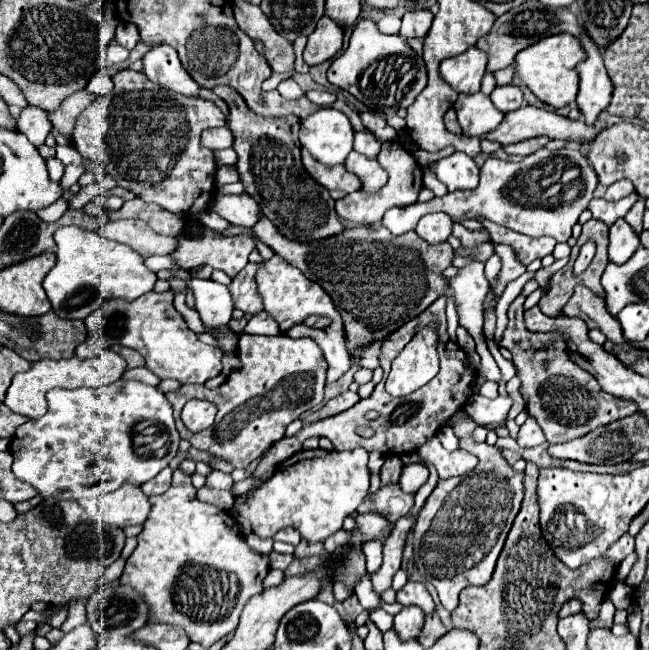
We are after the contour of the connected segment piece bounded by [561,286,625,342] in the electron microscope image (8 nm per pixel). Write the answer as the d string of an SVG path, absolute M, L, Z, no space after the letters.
M575 286L575 292L569 298L569 302L563 306L561 314L563 316L577 316L577 318L585 320L589 328L601 330L607 336L607 340L611 340L611 342L625 340L623 332L621 332L621 324L617 322L617 318L613 318L605 310L603 298L585 286Z

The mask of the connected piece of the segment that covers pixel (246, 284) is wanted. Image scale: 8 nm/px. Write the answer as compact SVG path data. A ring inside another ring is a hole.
M247 264L247 268L243 268L243 272L239 272L239 276L235 276L227 286L233 298L233 306L249 316L263 310L263 302L255 284L257 268L259 268L257 264Z

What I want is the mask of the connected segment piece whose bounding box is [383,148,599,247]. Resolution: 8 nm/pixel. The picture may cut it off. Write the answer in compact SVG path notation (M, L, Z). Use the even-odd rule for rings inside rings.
M541 148L539 152L535 152L531 156L525 156L525 160L519 162L519 164L503 162L503 160L497 160L497 158L491 156L491 158L487 158L487 162L481 168L481 180L479 180L479 186L475 190L471 190L471 192L449 192L443 198L433 198L433 200L423 202L423 204L415 202L415 204L409 204L407 208L391 208L383 216L383 226L391 234L401 236L401 234L413 230L421 216L431 214L431 212L447 212L451 218L461 218L461 220L487 218L487 220L491 220L499 226L505 226L509 230L513 230L513 232L519 232L519 234L525 234L525 236L531 236L531 238L551 236L557 242L567 242L570 247L573 247L576 244L576 239L571 236L571 228L577 224L579 214L591 202L597 182L599 180L595 176L593 168L587 164L587 158L581 152L575 152L575 150L569 150L569 148L563 148L559 152L549 152L547 148ZM557 154L561 154L563 164L575 164L575 168L579 168L579 196L575 196L575 200L559 200L559 204L555 204L555 208L539 208L539 206L523 206L515 198L509 198L509 194L505 198L505 192L513 190L513 182L517 180L517 176L521 172L527 172L527 170L539 166L539 164L545 164L549 158L553 158Z

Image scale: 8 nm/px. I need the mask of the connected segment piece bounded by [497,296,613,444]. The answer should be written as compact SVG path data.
M517 296L509 310L509 324L497 342L501 348L509 348L513 354L513 364L521 380L521 396L525 400L527 414L537 420L547 436L549 444L563 444L567 440L585 436L587 432L613 422L611 416L603 416L603 392L595 388L597 380L579 368L569 356L567 346L561 342L551 342L549 334L533 334L523 324L523 302L525 296Z

